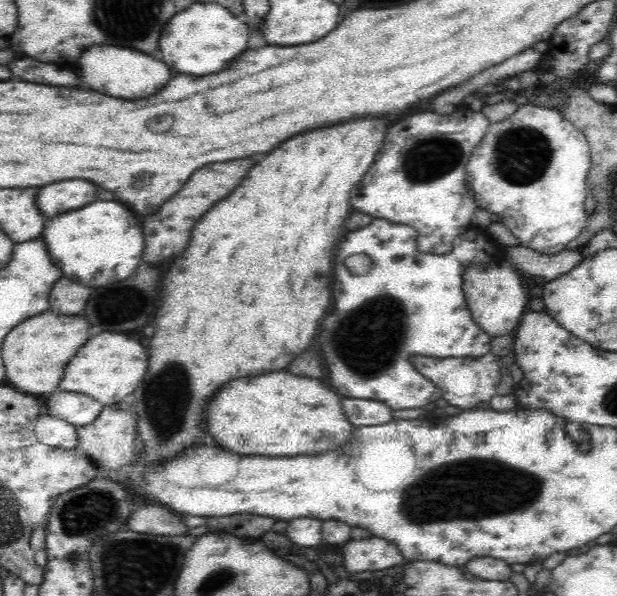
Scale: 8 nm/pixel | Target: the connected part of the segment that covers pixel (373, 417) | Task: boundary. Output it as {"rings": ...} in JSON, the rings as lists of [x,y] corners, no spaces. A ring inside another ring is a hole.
{"rings":[[[341,399],[341,406],[347,416],[347,420],[354,427],[375,426],[389,423],[392,409],[385,403],[371,399]]]}

